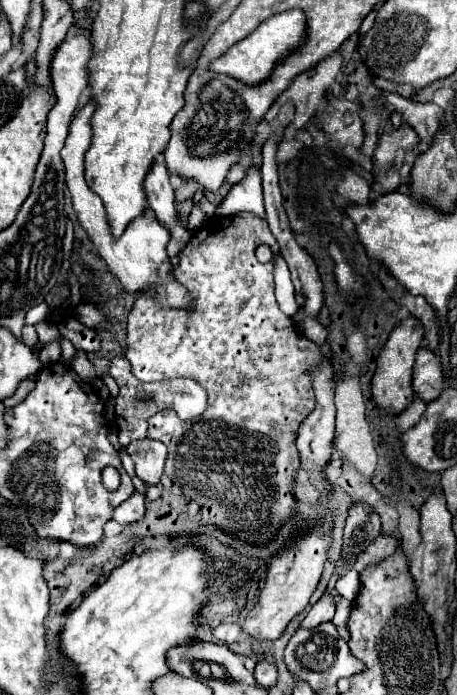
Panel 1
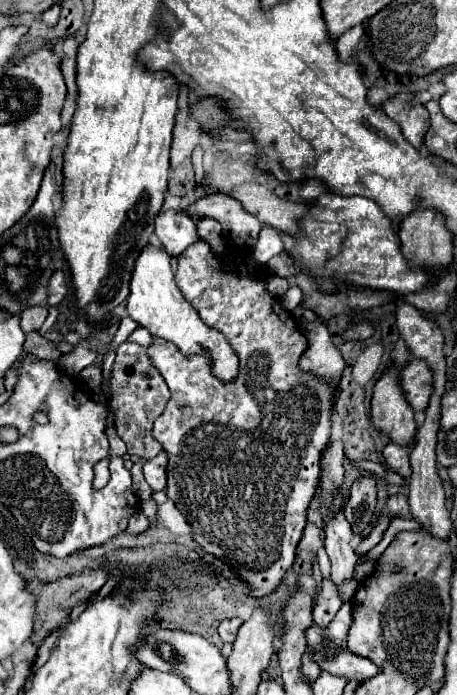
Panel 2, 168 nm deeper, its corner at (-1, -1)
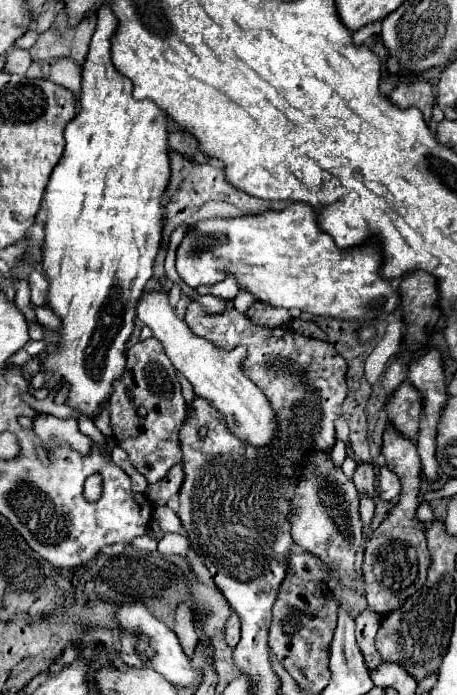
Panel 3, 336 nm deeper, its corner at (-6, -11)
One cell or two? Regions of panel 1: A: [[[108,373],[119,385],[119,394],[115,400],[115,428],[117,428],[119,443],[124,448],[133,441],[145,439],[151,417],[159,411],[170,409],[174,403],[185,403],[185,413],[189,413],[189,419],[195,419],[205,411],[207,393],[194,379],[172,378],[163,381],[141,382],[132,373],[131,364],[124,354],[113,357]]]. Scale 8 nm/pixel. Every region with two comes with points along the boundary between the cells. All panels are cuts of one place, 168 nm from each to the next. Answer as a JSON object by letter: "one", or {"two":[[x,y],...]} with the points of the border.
{"A":"one"}

